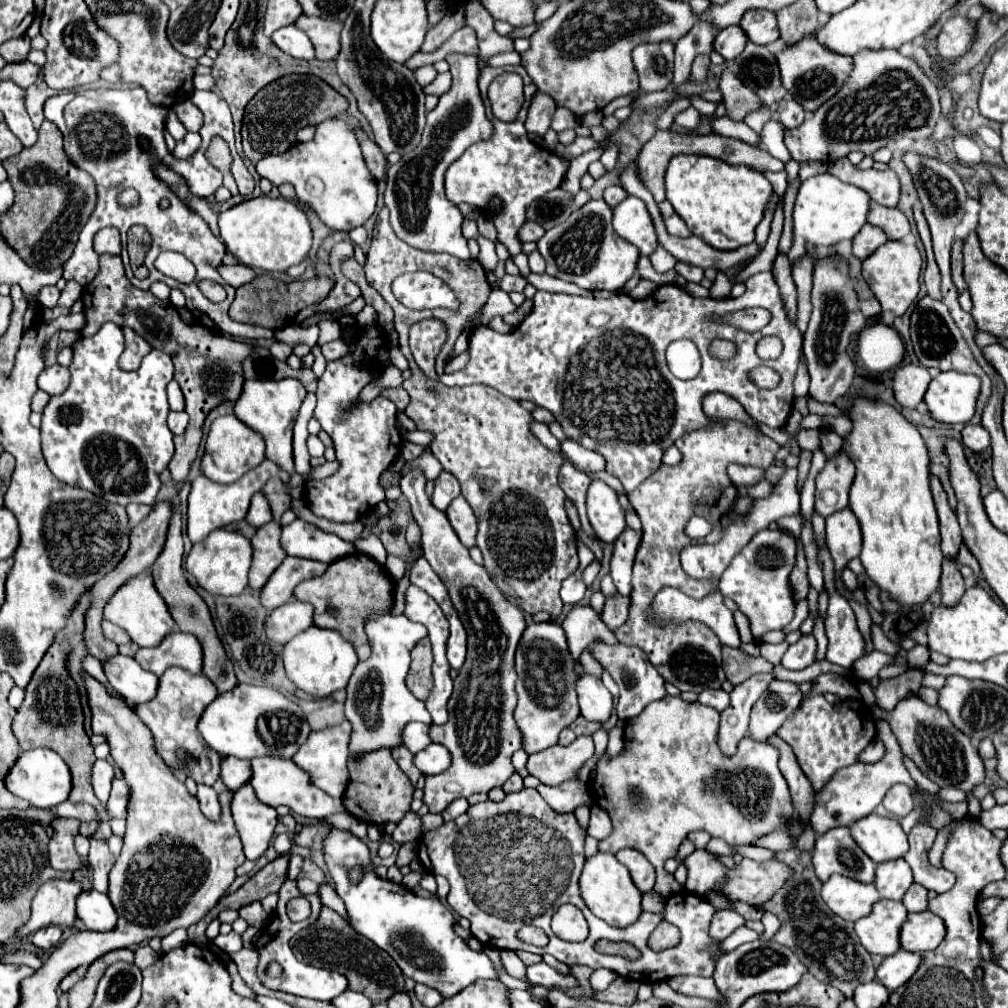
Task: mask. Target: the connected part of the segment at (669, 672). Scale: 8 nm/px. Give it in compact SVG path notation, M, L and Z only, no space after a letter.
M709 420L709 428L697 428L695 432L683 434L681 438L675 440L675 446L681 450L683 460L677 466L667 466L661 464L659 470L655 470L655 474L651 474L639 488L635 488L629 494L629 502L633 504L637 516L641 518L643 524L643 538L641 538L641 546L637 550L635 556L635 566L633 566L633 592L631 592L631 608L629 608L629 618L627 622L621 626L619 632L615 632L615 636L619 638L621 644L625 646L637 646L641 648L649 662L655 666L655 670L673 686L677 686L679 690L689 690L689 692L703 692L705 688L721 688L721 684L725 682L725 674L721 668L721 642L719 638L713 634L713 630L707 630L707 624L697 622L697 624L665 624L665 626L651 626L649 624L649 616L651 616L651 600L655 598L655 594L663 588L663 586L673 586L677 590L681 590L683 594L691 596L691 598L705 598L713 586L709 582L699 582L687 574L683 574L681 562L679 562L679 552L687 546L693 544L693 540L689 536L685 536L683 526L687 524L687 520L693 514L701 514L707 520L715 522L717 528L699 540L699 544L715 544L721 538L721 514L731 508L731 504L737 498L737 490L731 484L725 468L729 464L741 464L741 466L757 466L757 468L769 468L775 460L775 454L779 452L779 444L771 438L767 438L765 434L761 434L755 428L749 428L743 422L719 422L719 420Z

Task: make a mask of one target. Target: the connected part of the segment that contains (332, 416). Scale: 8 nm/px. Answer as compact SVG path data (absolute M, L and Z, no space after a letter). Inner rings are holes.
M373 326L357 334L343 334L341 340L353 346L353 352L327 364L325 374L317 384L317 408L315 418L321 428L331 436L339 470L325 478L313 482L315 498L309 502L309 508L315 516L323 516L337 523L350 523L359 520L361 514L375 508L385 500L385 490L379 486L379 476L395 460L401 448L401 434L395 428L397 408L387 398L375 398L373 402L359 402L359 392L373 380L375 370L363 370L365 360L375 360L381 346L387 344L387 336ZM359 340L359 342L357 342Z

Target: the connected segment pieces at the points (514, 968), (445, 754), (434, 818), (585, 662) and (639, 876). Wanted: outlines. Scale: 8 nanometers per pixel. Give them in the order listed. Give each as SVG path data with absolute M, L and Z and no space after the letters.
M501 950L500 956L509 975L522 981L529 982L526 978L526 966L514 951Z
M429 744L425 750L415 754L415 766L423 774L441 774L451 766L451 754L443 744Z
M425 814L425 816L421 816L421 830L423 832L429 832L429 830L441 826L441 824L443 824L443 818L439 814Z
M585 648L583 652L581 652L581 656L579 656L579 662L581 662L581 666L585 668L585 670L589 670L591 674L595 674L597 678L601 678L601 664L591 656L591 652L589 652L589 648Z
M623 848L615 854L615 858L625 864L631 872L631 878L635 882L635 886L641 892L649 892L655 884L655 868L651 866L651 862L635 848Z

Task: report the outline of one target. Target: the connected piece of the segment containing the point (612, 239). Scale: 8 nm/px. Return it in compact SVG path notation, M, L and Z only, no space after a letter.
M591 200L583 208L575 210L565 222L547 230L545 236L537 242L539 252L547 262L547 274L565 282L573 282L583 290L621 290L625 282L635 274L640 252L637 246L615 234L611 218L613 212L603 200Z

